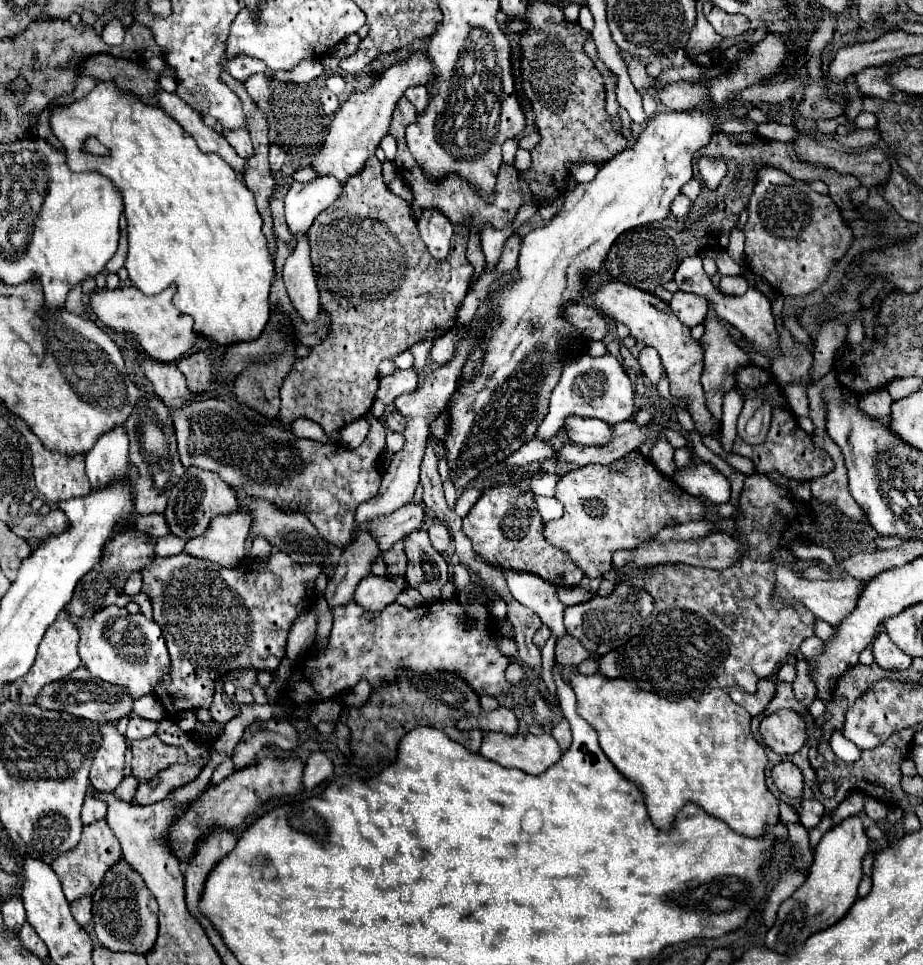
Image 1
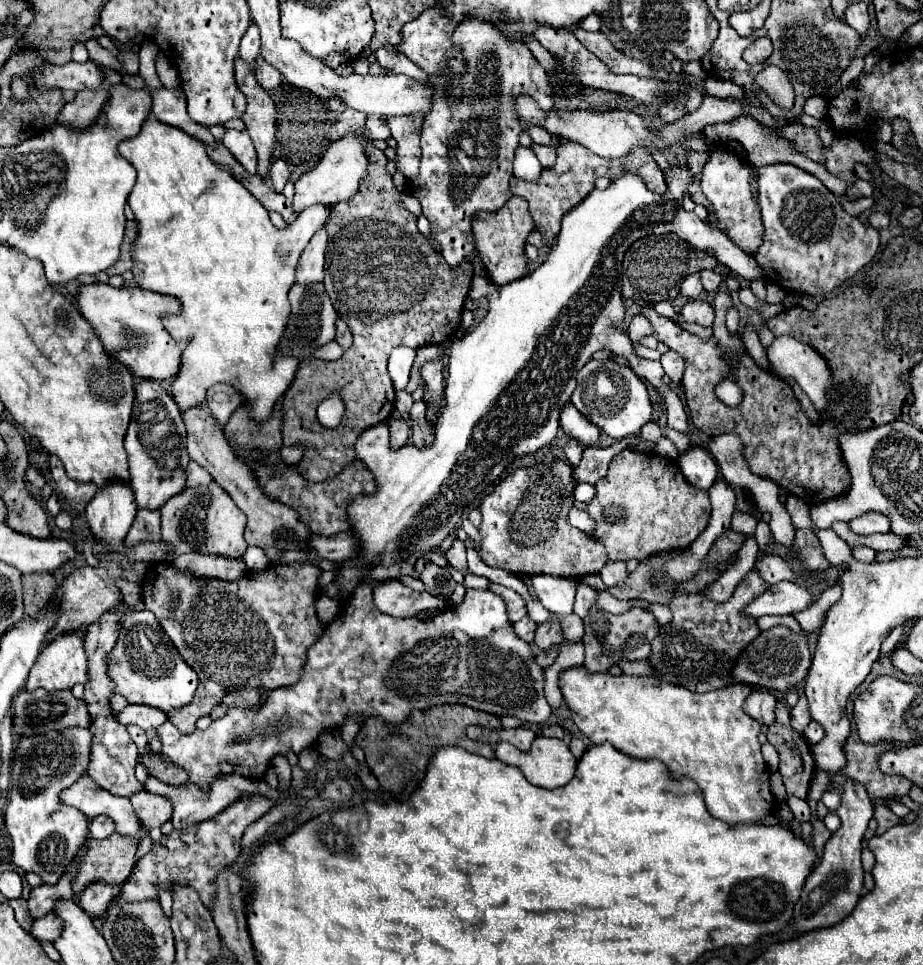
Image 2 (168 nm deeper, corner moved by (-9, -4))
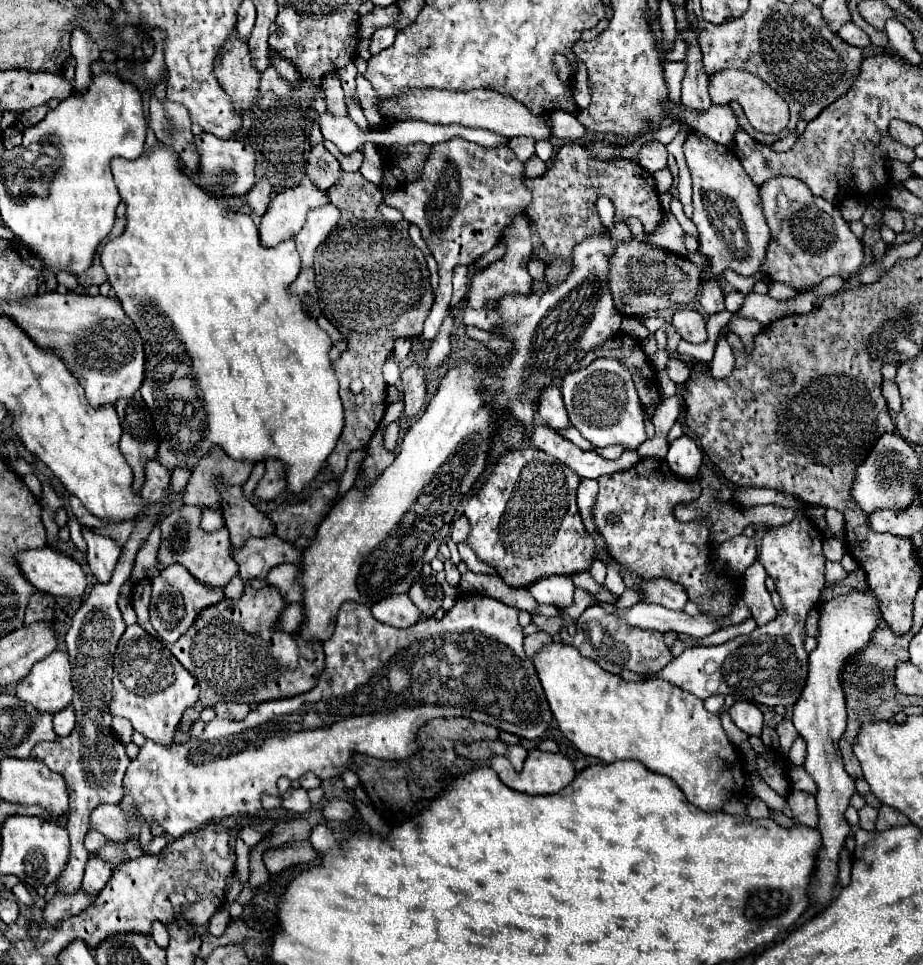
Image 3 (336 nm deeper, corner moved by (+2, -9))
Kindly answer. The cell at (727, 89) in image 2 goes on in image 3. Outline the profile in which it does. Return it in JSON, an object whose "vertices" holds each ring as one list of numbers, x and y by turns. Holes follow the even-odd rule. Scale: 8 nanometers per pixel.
{"vertices":[[726,69,726,71,712,75,708,93,714,105,728,105,732,101,740,103,750,125,762,133,780,133,788,125,788,103,776,91,772,91,766,81,760,81,760,77,748,71]]}

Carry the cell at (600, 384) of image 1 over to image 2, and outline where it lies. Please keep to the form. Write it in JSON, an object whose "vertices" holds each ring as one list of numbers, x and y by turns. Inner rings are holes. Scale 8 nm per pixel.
{"vertices":[[589,360,577,374,577,388,571,396,571,402,587,420,615,440,639,434,639,430,653,420,653,408,645,384,629,366,617,364,613,360]]}

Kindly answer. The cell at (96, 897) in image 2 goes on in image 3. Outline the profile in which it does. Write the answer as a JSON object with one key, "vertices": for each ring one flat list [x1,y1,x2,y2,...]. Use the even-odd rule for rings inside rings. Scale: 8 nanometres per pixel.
{"vertices":[[100,857,88,859,86,873,82,879,82,889,90,901,94,901,94,897,98,897,100,889,108,883,110,875,112,875,112,867,108,863,104,863]]}

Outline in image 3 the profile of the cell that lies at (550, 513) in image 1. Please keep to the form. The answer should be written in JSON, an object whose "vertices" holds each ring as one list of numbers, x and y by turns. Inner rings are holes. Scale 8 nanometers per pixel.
{"vertices":[[606,559,604,563,606,563,606,581,604,581,604,585,606,585,612,593,622,595,626,585,624,585,624,577,622,577,622,573,620,573,620,565,618,565,614,559]]}

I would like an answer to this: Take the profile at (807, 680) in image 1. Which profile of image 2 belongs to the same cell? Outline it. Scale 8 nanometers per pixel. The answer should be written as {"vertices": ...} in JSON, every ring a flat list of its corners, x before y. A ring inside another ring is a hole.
{"vertices":[[801,684,801,688,797,692,799,692,799,702,791,710,791,728,795,728,795,732,803,734,805,726,811,722,811,716,807,712,807,698,805,698,805,692,803,692,803,684]]}

